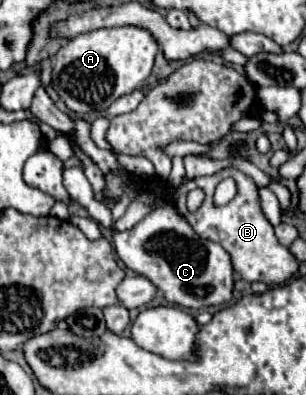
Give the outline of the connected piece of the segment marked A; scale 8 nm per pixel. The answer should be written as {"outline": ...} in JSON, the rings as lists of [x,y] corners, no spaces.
{"outline":[[[110,27],[94,29],[76,35],[56,53],[52,67],[52,87],[66,103],[68,109],[78,115],[102,113],[116,99],[138,89],[152,71],[158,43],[140,27]]]}

